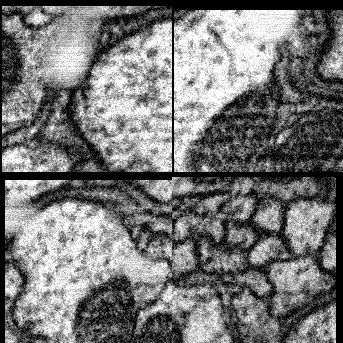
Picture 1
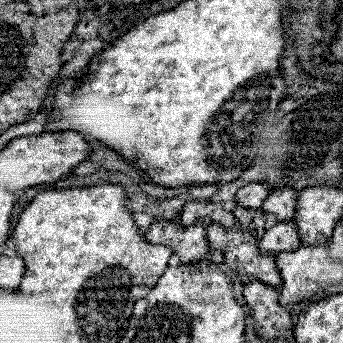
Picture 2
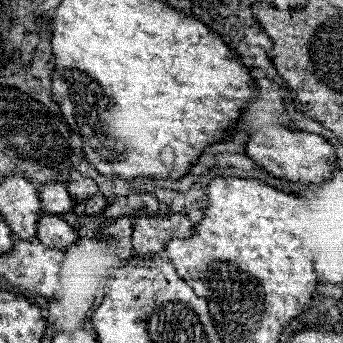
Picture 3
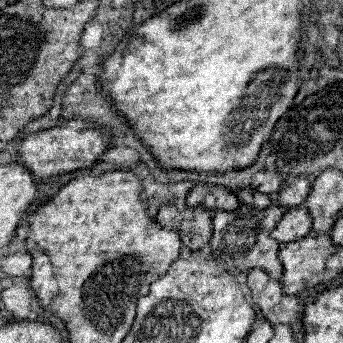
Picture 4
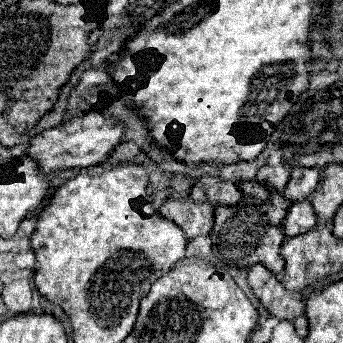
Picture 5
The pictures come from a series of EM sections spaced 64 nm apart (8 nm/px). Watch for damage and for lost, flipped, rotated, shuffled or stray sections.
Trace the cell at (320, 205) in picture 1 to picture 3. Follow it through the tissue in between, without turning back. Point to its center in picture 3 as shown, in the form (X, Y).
(17, 200)

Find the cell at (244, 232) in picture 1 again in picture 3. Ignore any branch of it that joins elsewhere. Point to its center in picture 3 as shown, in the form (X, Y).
(93, 207)

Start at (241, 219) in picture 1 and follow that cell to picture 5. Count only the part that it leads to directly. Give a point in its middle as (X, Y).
(277, 178)

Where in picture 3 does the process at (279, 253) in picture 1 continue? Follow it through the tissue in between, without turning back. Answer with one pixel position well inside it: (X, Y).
(55, 234)

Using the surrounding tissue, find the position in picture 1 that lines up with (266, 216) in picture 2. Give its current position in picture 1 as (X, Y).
(259, 221)

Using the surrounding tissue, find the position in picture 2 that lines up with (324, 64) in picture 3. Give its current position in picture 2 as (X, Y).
(18, 64)

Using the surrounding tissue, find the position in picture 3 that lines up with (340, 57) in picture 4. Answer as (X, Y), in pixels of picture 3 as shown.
(2, 57)

